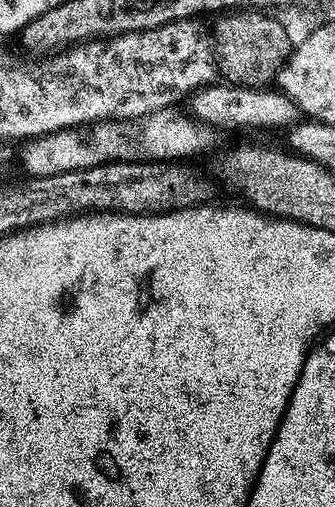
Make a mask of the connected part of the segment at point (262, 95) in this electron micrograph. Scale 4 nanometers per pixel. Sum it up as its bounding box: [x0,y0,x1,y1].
[190,83,302,130]

